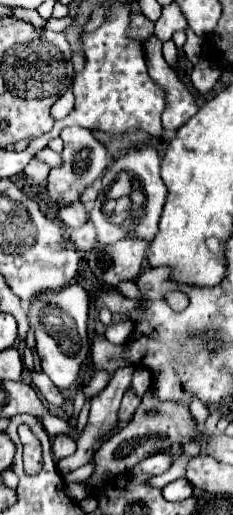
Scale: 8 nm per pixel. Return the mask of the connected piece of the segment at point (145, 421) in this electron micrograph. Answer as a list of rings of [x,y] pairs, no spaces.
[[[145,392],[145,396],[141,398],[141,406],[133,414],[133,418],[123,428],[119,428],[119,432],[109,436],[95,452],[95,472],[87,480],[87,486],[89,490],[95,490],[109,478],[129,472],[129,468],[139,464],[145,456],[169,450],[173,444],[185,444],[189,440],[199,440],[199,426],[193,420],[189,408],[185,408],[185,404],[161,402],[157,400],[157,396],[153,396],[153,392]]]

